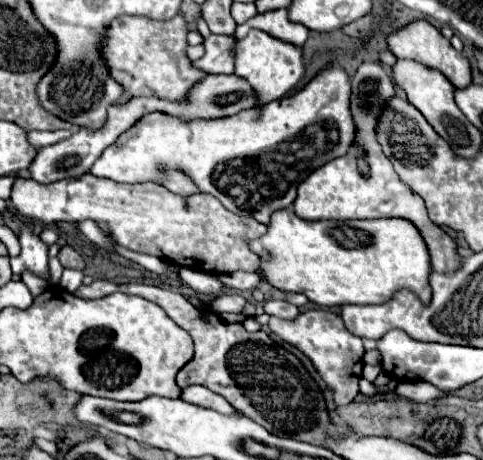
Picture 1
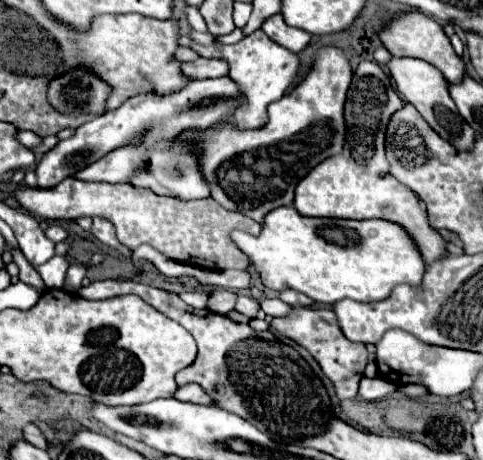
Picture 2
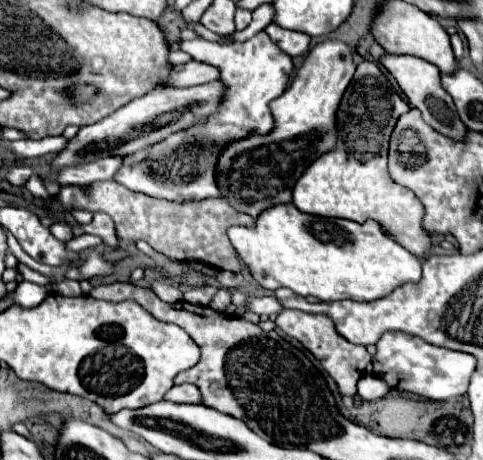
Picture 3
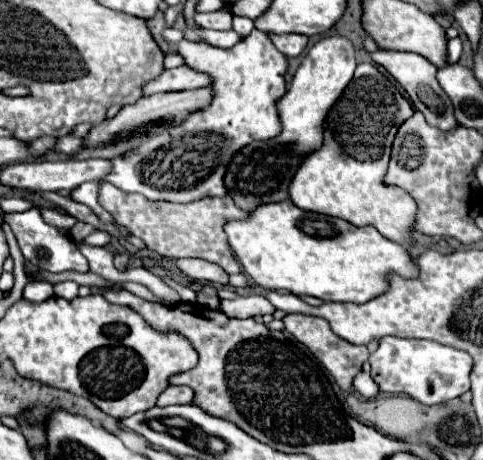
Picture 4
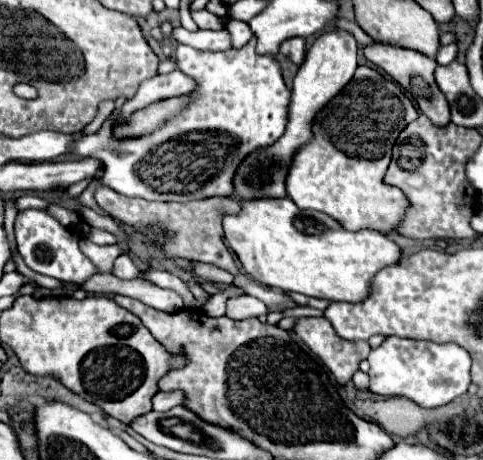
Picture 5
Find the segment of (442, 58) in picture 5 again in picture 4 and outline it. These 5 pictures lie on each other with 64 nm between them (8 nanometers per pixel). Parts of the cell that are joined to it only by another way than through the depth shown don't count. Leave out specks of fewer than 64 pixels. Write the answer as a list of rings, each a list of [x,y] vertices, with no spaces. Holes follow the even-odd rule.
[[[459,37],[452,38],[448,42],[448,62],[458,62],[462,54],[462,41]]]

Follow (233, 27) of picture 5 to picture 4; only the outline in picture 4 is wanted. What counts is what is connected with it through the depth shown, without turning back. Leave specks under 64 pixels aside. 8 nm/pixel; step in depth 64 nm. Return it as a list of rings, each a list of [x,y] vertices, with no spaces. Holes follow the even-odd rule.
[[[234,16],[234,30],[240,34],[240,36],[248,36],[254,28],[254,22],[246,16]]]

